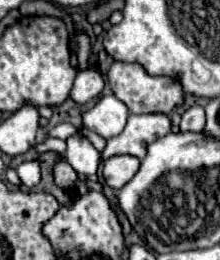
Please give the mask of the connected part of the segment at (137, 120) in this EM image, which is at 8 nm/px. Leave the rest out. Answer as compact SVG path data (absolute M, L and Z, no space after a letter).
M131 114L127 120L125 130L119 136L107 140L101 160L107 160L117 154L129 154L139 160L145 158L147 146L171 132L171 120L165 114Z

